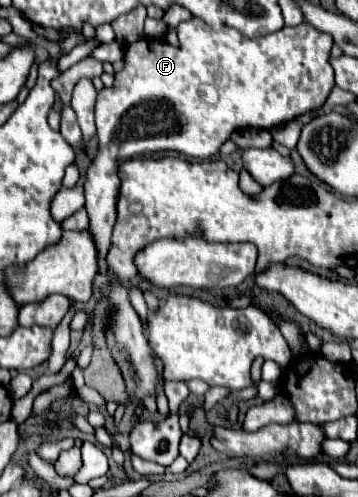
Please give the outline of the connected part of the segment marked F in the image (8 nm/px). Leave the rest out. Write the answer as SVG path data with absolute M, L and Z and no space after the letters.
M192 16L190 20L186 22L180 22L178 24L178 42L180 46L172 46L170 42L166 40L160 40L160 38L150 38L150 36L144 36L132 44L128 44L128 48L124 50L124 68L120 72L116 72L116 80L114 80L114 88L102 88L98 92L98 102L96 102L96 128L98 128L98 140L100 140L100 148L98 148L98 154L94 156L94 164L88 168L88 182L86 182L86 212L88 212L88 218L90 218L90 226L88 226L88 232L92 234L92 240L96 244L96 250L98 250L98 272L100 274L108 274L108 262L106 262L106 256L108 256L108 250L110 250L110 236L112 236L112 226L114 226L114 220L116 220L116 196L118 196L118 186L120 186L120 180L118 180L118 174L114 168L114 164L126 160L126 158L134 158L138 154L146 154L146 152L164 152L164 150L174 150L174 152L180 152L180 154L186 154L186 156L192 156L192 158L200 158L200 160L208 160L212 156L216 156L222 148L222 144L236 132L236 130L244 130L244 128L262 128L262 130L270 130L272 126L280 126L280 124L286 124L290 120L294 120L296 116L312 110L312 108L320 108L326 98L330 96L332 88L334 88L334 70L328 62L330 58L330 48L334 44L334 40L326 34L326 32L320 32L316 30L312 24L304 22L300 26L284 26L282 30L278 32L272 32L272 34L266 34L266 36L246 36L242 34L240 30L236 28L222 28L222 30L216 30L212 26L208 26L202 18L198 16Z

